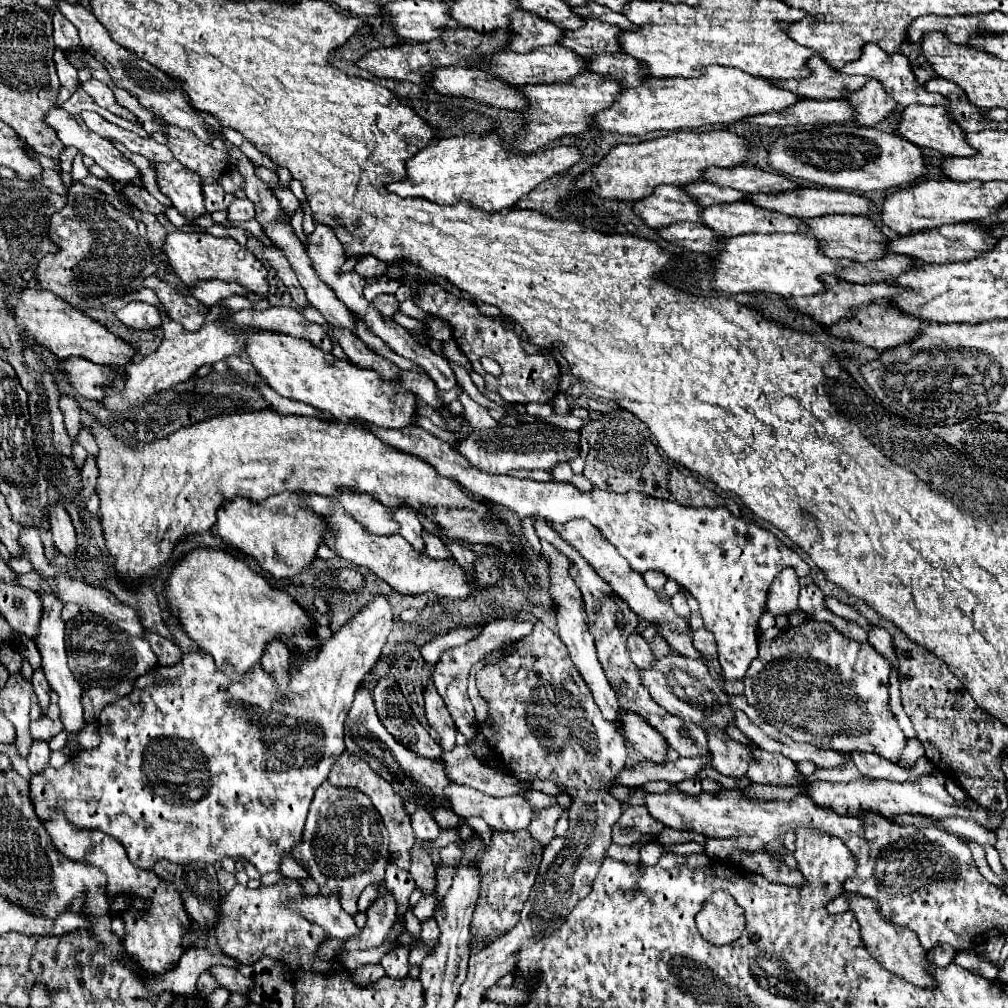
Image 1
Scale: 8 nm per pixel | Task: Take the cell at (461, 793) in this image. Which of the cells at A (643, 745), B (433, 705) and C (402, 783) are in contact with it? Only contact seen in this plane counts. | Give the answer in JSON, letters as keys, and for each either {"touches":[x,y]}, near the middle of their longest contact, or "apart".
{"A":"apart","B":"apart","C":{"touches":[443,789]}}

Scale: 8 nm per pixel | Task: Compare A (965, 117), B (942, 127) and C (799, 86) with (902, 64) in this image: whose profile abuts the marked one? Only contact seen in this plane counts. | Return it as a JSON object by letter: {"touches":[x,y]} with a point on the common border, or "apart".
{"A":{"touches":[936,92]},"B":{"touches":[923,104]},"C":{"touches":[854,74]}}

